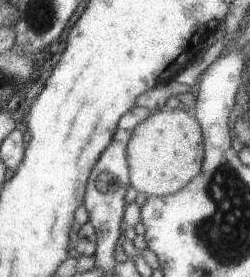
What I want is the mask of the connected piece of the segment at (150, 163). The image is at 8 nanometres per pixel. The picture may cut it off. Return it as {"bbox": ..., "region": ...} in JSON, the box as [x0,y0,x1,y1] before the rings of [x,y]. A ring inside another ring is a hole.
{"bbox":[127,107,203,196],"region":[[[164,107],[133,128],[127,142],[129,184],[147,196],[166,196],[181,188],[201,171],[203,165],[203,136],[193,113],[185,107],[172,110]]]}

